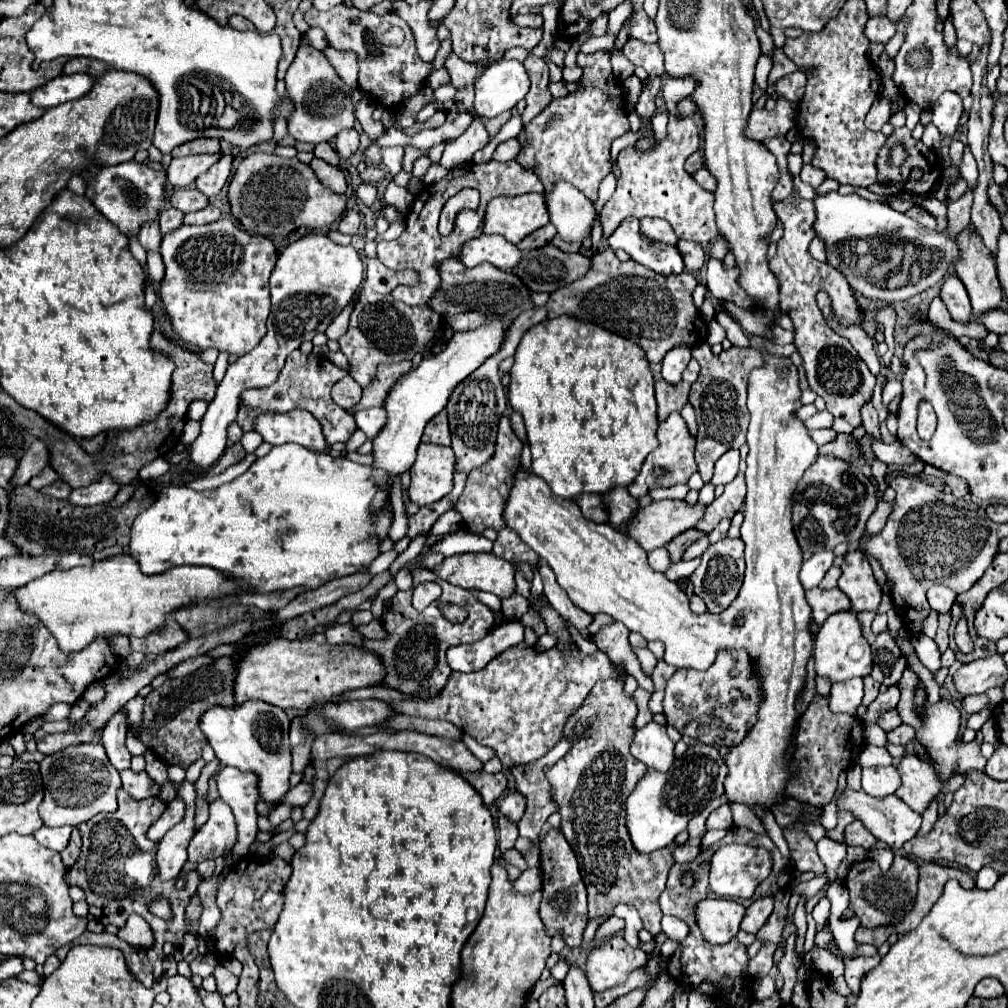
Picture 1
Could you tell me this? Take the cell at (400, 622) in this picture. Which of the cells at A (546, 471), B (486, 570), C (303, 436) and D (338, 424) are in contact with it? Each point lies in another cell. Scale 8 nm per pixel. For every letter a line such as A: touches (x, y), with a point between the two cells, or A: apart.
A: apart
B: touches (437, 575)
C: apart
D: apart

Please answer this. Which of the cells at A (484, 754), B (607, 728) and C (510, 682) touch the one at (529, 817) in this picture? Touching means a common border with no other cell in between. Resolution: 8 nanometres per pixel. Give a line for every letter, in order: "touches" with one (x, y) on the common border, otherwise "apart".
A: apart
B: touches (550, 780)
C: touches (541, 755)

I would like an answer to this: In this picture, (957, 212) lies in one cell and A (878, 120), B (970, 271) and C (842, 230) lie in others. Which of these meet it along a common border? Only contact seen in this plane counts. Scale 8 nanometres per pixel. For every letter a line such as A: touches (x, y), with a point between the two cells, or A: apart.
A: apart
B: touches (961, 231)
C: touches (949, 236)

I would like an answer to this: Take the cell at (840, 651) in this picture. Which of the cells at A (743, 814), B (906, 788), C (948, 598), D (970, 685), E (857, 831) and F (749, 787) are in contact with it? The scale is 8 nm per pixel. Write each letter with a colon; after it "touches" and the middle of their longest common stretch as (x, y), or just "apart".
A: apart
B: apart
C: apart
D: apart
E: apart
F: touches (813, 646)

